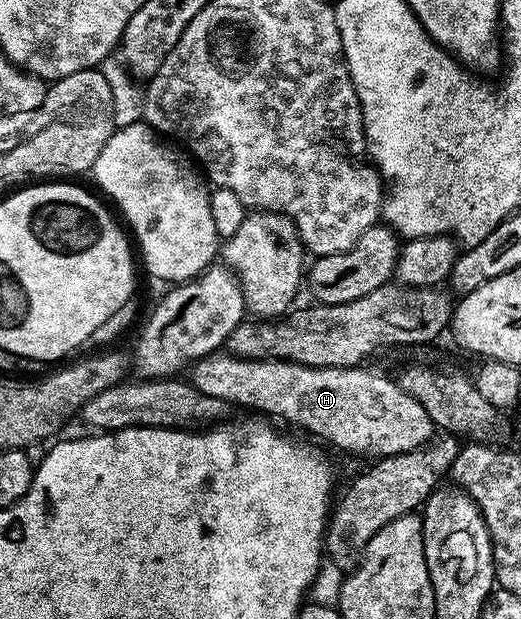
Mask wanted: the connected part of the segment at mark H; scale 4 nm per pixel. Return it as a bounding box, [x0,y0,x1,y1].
[190,351,434,459]

